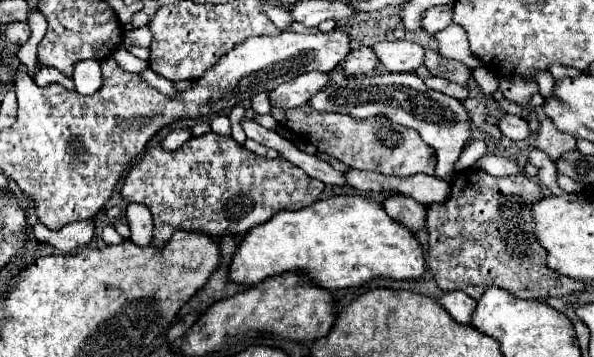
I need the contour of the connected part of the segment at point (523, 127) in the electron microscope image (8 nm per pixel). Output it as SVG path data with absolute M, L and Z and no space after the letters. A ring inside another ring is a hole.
M503 114L501 122L499 122L499 130L511 140L525 140L531 136L529 124L523 118L513 116L513 114Z

